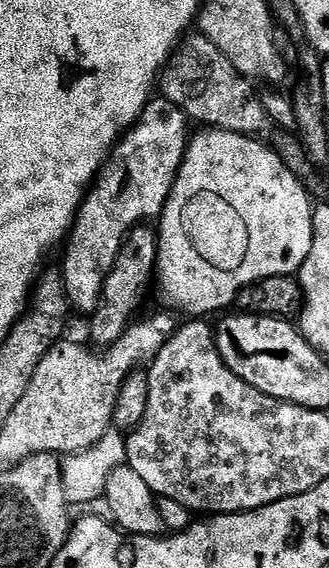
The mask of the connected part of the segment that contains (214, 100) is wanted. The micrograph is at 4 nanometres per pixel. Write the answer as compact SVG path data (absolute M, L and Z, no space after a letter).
M202 34L188 35L180 43L159 79L162 99L173 102L190 121L218 131L259 136L269 125L269 117L254 88L254 83L241 75L229 58Z

